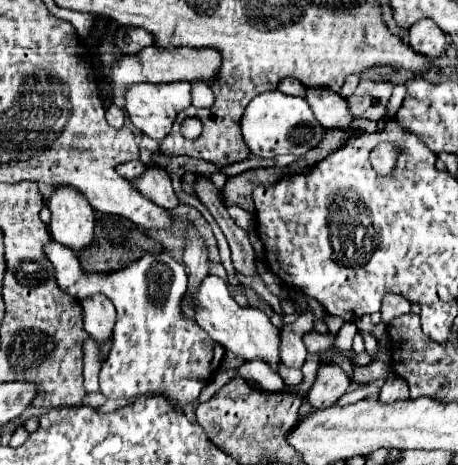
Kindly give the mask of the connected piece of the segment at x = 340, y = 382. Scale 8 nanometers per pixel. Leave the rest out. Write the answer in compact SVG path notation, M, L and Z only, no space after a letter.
M322 363L316 373L316 381L308 393L308 401L314 409L330 407L338 397L346 393L350 385L350 377L336 363Z

